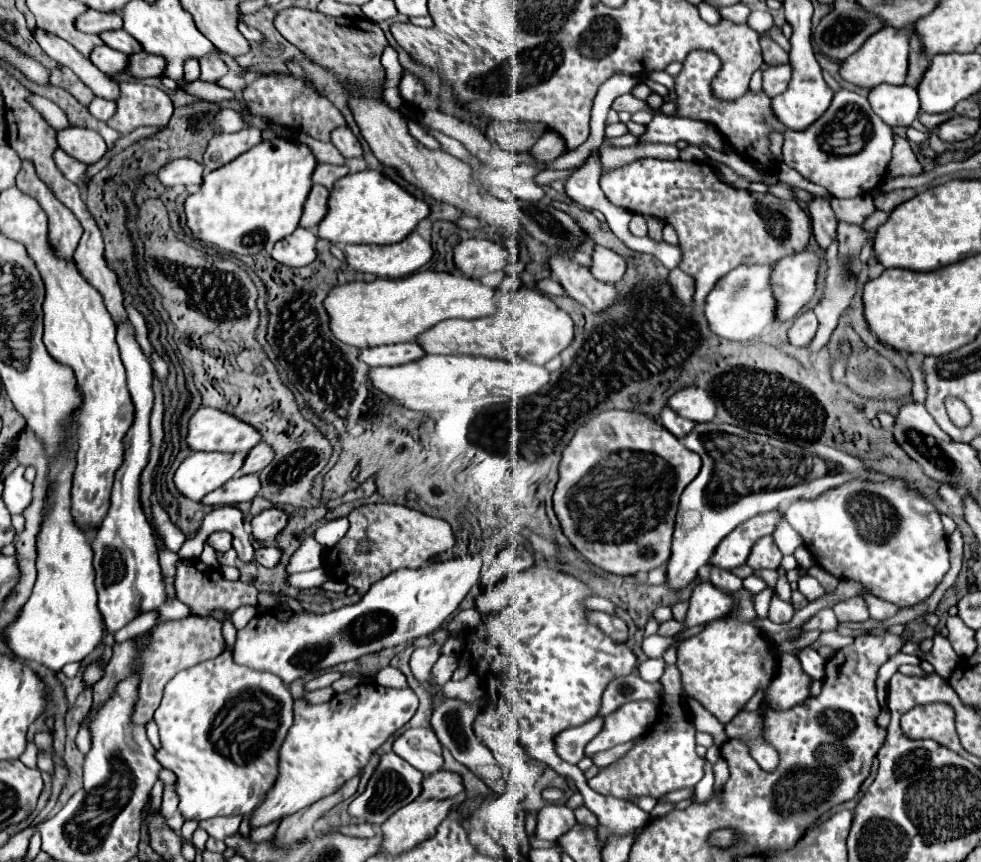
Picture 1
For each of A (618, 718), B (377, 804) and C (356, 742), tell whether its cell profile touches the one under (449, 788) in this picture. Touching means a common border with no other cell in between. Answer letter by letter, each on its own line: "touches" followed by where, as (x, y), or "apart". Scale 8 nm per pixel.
A: apart
B: touches (421, 786)
C: apart

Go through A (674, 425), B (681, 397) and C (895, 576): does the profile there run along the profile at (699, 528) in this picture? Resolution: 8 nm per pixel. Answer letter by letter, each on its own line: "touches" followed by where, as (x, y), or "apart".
A: touches (689, 432)
B: touches (704, 422)
C: touches (827, 490)

